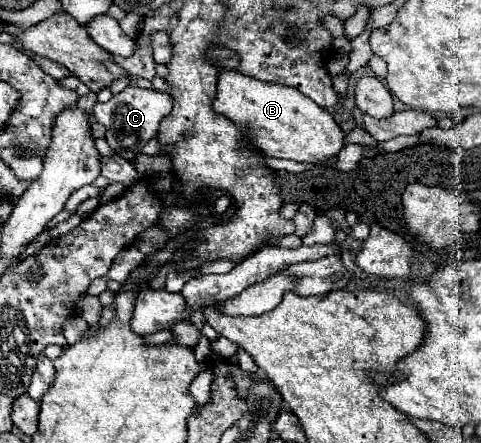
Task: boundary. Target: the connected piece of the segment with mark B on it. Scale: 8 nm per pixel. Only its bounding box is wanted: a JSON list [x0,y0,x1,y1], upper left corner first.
[213,70,345,162]

